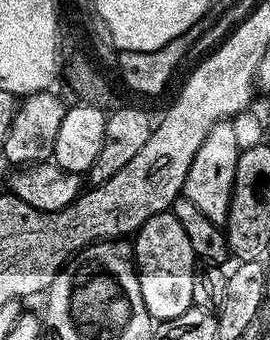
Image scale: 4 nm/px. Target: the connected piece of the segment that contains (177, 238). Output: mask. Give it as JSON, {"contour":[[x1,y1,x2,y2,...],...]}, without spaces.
{"contour":[[171,210,150,217,135,232,134,258,142,301,146,301,146,309,152,320,179,317,193,306,192,294,198,260,192,252,190,237,186,237,186,229,178,225,178,217,174,217]]}

